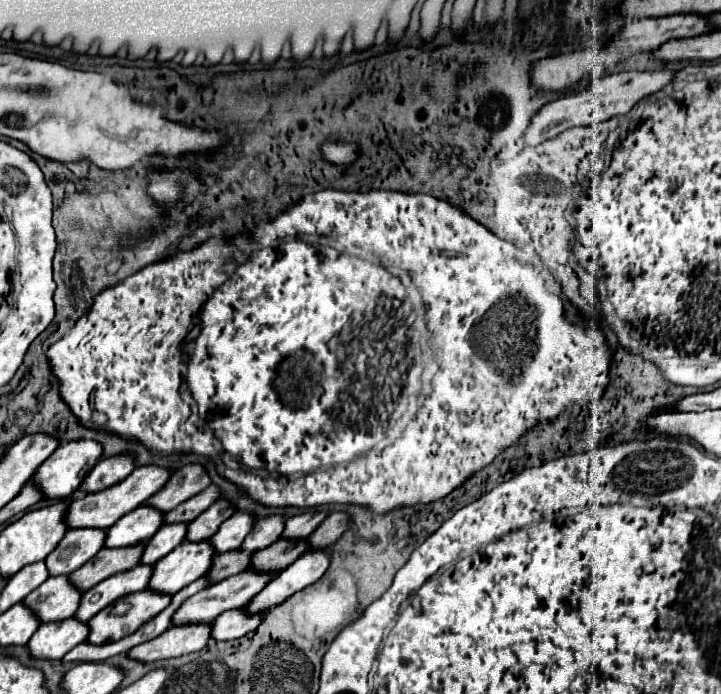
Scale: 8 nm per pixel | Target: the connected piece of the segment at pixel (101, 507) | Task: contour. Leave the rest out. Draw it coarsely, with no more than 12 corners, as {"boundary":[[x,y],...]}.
{"boundary":[[155,465],[75,499],[69,529],[107,529],[169,479]]}

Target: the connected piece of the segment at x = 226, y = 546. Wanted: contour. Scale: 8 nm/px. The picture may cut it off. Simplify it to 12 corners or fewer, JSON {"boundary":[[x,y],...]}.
{"boundary":[[233,513],[207,539],[215,555],[235,551],[253,529],[249,513]]}

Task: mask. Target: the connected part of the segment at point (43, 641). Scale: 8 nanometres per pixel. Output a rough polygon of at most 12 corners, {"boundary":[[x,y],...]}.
{"boundary":[[73,617],[43,623],[29,639],[33,659],[63,659],[87,637]]}

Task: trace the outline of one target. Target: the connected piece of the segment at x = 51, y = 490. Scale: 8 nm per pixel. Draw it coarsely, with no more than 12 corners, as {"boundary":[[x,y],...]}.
{"boundary":[[95,441],[63,443],[31,483],[43,499],[69,497],[95,465]]}

